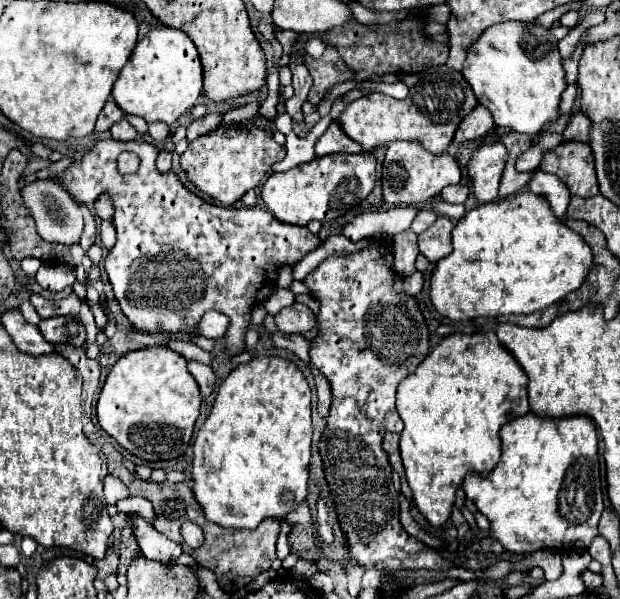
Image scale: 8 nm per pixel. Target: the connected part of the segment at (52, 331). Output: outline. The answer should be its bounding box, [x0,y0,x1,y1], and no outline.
[39,317,85,347]

